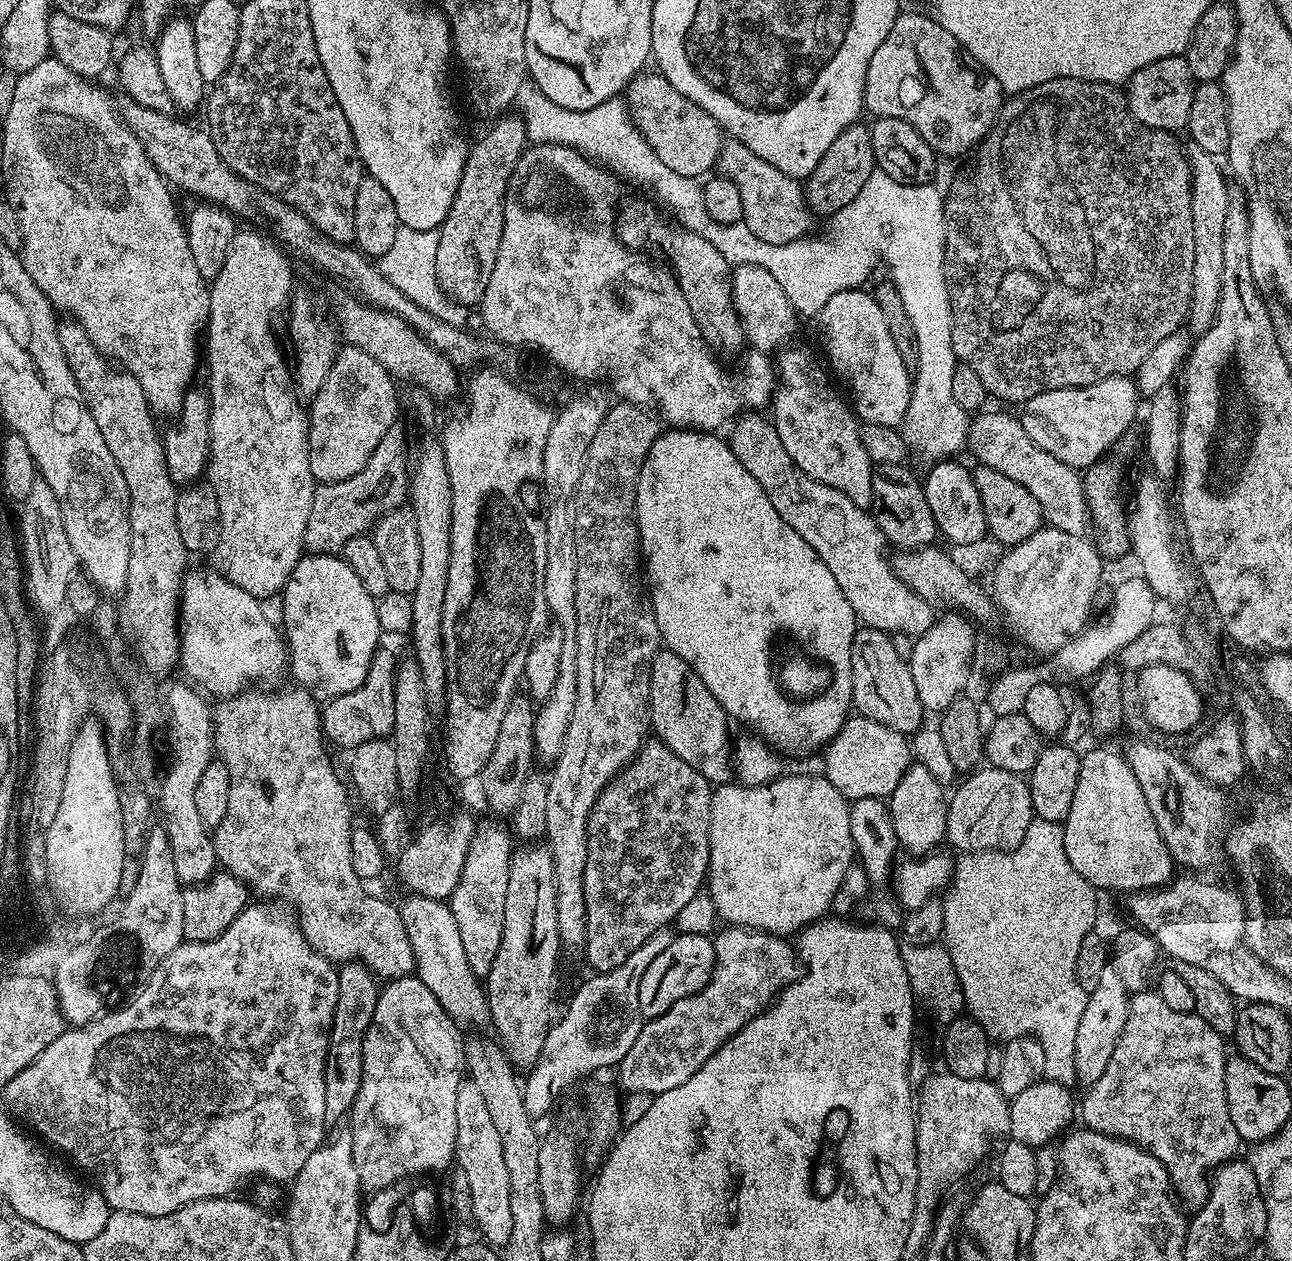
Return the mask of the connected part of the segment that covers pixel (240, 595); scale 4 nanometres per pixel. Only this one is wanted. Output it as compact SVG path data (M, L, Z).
M195 568L184 573L184 585L180 587L179 667L184 667L185 674L189 676L187 679L209 697L235 698L253 686L272 686L268 684L274 683L283 672L285 675L290 660L281 629L272 625L271 618L260 605L263 603L257 597L225 580L215 570L207 572L204 568Z

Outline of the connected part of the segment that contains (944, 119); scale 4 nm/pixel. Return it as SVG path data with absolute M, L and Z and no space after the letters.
M908 10L901 11L894 26L890 26L886 42L874 50L864 83L864 106L869 113L872 111L873 117L889 116L910 122L910 126L914 126L914 130L926 138L933 152L941 157L960 156L968 151L971 153L992 131L1004 95L1004 87L989 72L969 63L950 30L943 28L931 15L923 16L920 12Z

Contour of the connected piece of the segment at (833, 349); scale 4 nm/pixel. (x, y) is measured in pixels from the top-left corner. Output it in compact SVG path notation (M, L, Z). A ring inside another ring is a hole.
M860 288L842 290L834 294L834 298L826 302L826 306L822 306L818 323L820 323L820 336L824 339L824 352L828 355L833 370L840 375L841 382L848 387L847 395L854 405L855 415L864 424L877 423L878 426L899 429L903 425L904 415L910 406L913 377L908 367L902 362L902 354L898 354L898 346L894 346L894 338L890 338L886 318L882 318L882 310L878 310L875 295L871 291L864 291L868 290Z

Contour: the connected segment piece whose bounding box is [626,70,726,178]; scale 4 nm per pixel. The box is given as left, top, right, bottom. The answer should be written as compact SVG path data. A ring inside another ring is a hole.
M644 70L637 74L626 89L626 107L631 112L632 119L636 121L636 128L646 138L646 142L650 142L650 150L654 150L654 154L658 154L658 158L662 158L662 162L666 162L666 166L674 170L674 174L700 178L711 173L715 169L716 159L720 156L720 149L726 143L726 136L720 123L710 118L710 114L706 114L702 106L678 94L678 90L674 90L674 86L670 86L668 79L661 76L659 71L648 71Z

